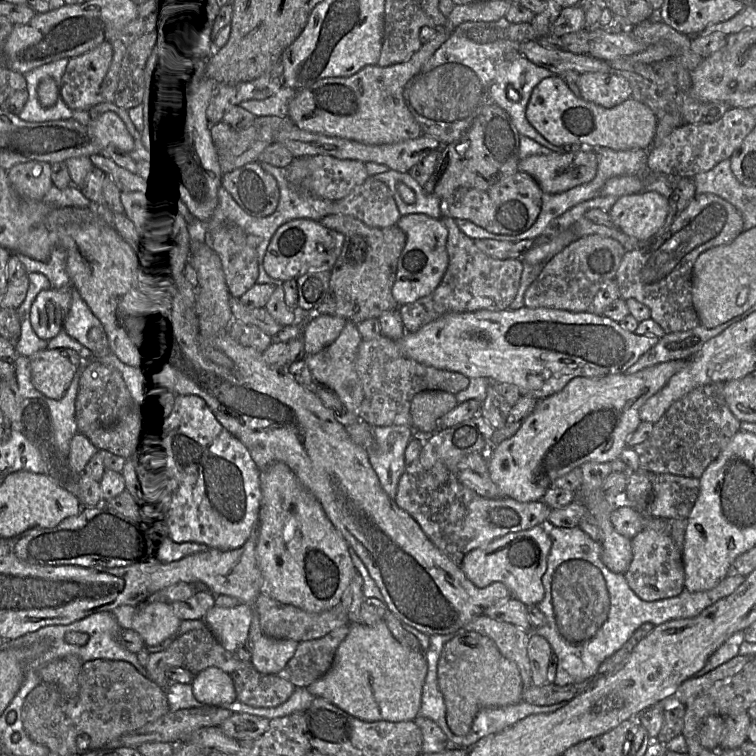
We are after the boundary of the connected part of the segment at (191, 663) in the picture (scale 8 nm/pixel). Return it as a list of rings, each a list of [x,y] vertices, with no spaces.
[[[205,625],[200,629],[188,631],[174,639],[168,648],[159,652],[150,653],[146,663],[149,679],[161,688],[169,685],[166,670],[170,667],[181,667],[192,672],[195,676],[209,667],[217,667],[231,674],[239,666],[240,661],[235,652],[227,651],[215,638],[210,628]]]

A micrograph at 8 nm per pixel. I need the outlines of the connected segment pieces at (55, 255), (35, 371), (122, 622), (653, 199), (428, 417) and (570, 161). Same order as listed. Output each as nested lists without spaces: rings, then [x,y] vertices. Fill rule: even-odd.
[[[60,247],[54,248],[46,262],[41,262],[26,255],[13,253],[24,265],[27,273],[39,272],[44,274],[55,289],[71,288],[71,280],[66,270],[67,253]]]
[[[71,348],[42,349],[30,356],[32,384],[45,396],[58,400],[70,386],[80,365],[80,355]]]
[[[144,601],[137,605],[122,605],[112,611],[121,628],[131,629],[140,634],[146,646],[156,646],[177,633],[181,619],[176,616],[171,603]]]
[[[656,191],[619,197],[608,212],[613,225],[627,236],[644,241],[665,223],[668,198]]]
[[[424,391],[416,394],[410,405],[411,427],[425,438],[437,431],[438,420],[458,405],[453,394]]]
[[[581,146],[574,152],[535,154],[519,160],[517,168],[529,174],[545,193],[556,194],[591,181],[597,171],[597,155],[593,148]]]

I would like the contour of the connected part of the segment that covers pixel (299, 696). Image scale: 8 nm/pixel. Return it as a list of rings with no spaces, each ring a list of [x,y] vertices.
[[[296,687],[290,698],[277,707],[252,707],[238,700],[228,705],[220,705],[219,707],[229,709],[232,712],[264,717],[270,721],[271,719],[288,716],[296,712],[305,712],[314,698],[315,696],[312,695],[307,688]]]

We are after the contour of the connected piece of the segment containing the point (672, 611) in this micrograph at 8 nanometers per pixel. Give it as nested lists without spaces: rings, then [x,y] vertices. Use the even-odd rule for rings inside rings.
[[[548,527],[552,545],[547,558],[547,568],[541,579],[544,597],[536,605],[545,615],[546,623],[541,627],[533,628],[531,632],[544,637],[550,644],[557,658],[553,684],[558,686],[581,683],[594,676],[601,663],[615,654],[641,625],[651,623],[658,626],[672,620],[696,617],[707,607],[733,593],[745,580],[744,576],[726,577],[710,590],[689,592],[684,589],[675,597],[651,602],[643,601],[629,587],[623,574],[612,572],[603,563],[600,542],[591,539],[579,527]]]

